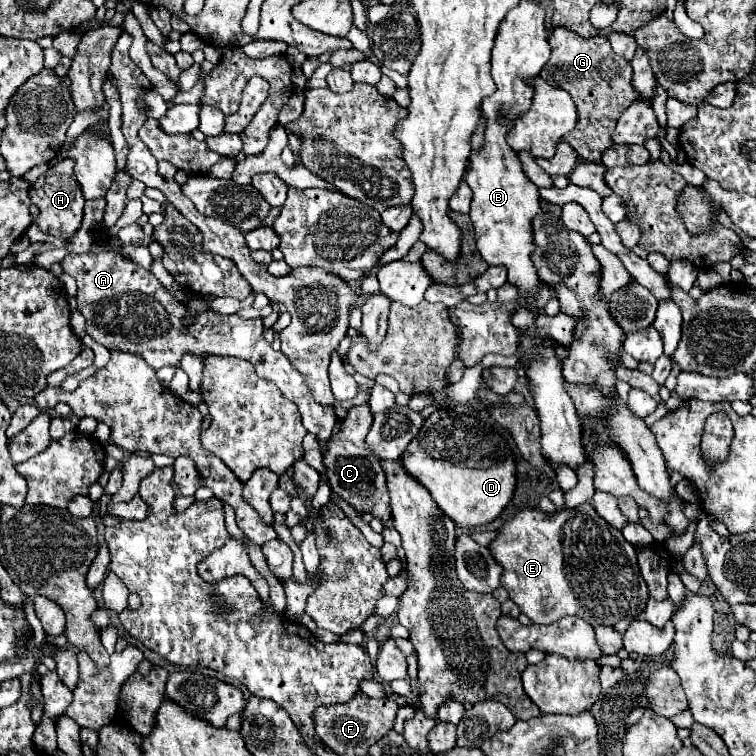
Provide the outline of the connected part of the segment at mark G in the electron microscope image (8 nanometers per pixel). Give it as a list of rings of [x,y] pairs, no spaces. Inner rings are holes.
[[[555,28],[549,38],[551,58],[541,70],[541,78],[551,86],[563,88],[569,92],[577,106],[577,126],[563,140],[583,158],[583,162],[601,162],[603,150],[613,146],[611,132],[619,116],[637,100],[637,92],[631,86],[633,68],[631,64],[613,52],[607,38],[583,38],[567,28]]]

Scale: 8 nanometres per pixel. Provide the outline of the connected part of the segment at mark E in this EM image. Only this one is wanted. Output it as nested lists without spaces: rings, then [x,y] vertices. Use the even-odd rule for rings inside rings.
[[[589,504],[573,510],[559,510],[555,514],[521,510],[497,530],[497,538],[489,544],[489,548],[495,560],[503,566],[501,586],[535,624],[553,624],[565,616],[581,616],[591,626],[613,626],[623,618],[637,618],[645,610],[649,590],[639,572],[635,548],[617,528],[605,524],[605,520],[601,520]]]

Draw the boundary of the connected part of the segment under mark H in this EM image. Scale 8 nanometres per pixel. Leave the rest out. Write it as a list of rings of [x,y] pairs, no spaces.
[[[61,160],[55,166],[51,166],[51,170],[47,170],[43,176],[39,176],[39,180],[35,184],[31,184],[29,190],[29,198],[35,206],[39,206],[39,216],[35,218],[35,224],[39,226],[41,232],[47,232],[51,236],[59,236],[63,240],[69,240],[81,226],[83,220],[83,192],[81,186],[75,180],[73,174],[73,160]]]

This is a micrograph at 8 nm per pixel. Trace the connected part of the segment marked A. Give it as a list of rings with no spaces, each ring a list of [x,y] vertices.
[[[73,252],[73,256],[65,256],[61,260],[61,268],[77,282],[79,290],[77,308],[87,320],[87,334],[95,338],[99,344],[103,344],[107,350],[137,354],[155,370],[163,366],[177,366],[185,352],[193,352],[197,356],[207,352],[217,356],[235,356],[249,360],[257,368],[257,374],[261,378],[271,380],[283,392],[283,396],[297,404],[303,416],[303,426],[323,442],[321,450],[325,452],[327,440],[335,426],[333,418],[335,410],[333,406],[325,406],[313,400],[307,380],[293,368],[289,358],[283,352],[275,352],[271,344],[263,340],[265,330],[263,318],[243,320],[237,314],[221,316],[211,310],[205,310],[199,316],[195,316],[191,328],[185,330],[181,318],[187,314],[187,306],[177,302],[161,286],[161,282],[153,276],[151,270],[145,270],[143,266],[131,262],[129,258],[117,252],[105,254]]]

